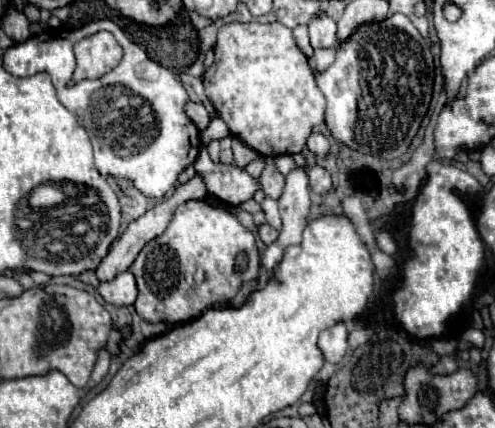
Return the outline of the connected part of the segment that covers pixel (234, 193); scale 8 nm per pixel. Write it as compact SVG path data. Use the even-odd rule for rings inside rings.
M205 145L199 149L199 157L193 167L205 177L207 191L229 205L241 205L249 201L261 187L259 181L245 169L239 169L237 165L213 163Z

